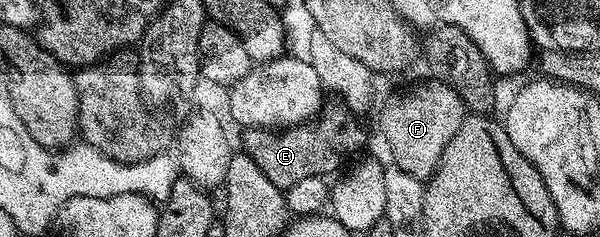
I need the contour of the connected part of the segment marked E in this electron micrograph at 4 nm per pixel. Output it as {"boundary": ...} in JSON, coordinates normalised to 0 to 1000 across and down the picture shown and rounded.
{"boundary":[[[555,430],[542,439],[527,498],[498,527],[468,544],[427,532],[408,540],[403,561],[407,565],[402,612],[405,641],[423,671],[423,688],[435,705],[437,730],[455,781],[475,806],[510,747],[547,747],[547,734],[557,726],[580,658],[590,650],[610,586],[605,536],[593,511],[595,489],[568,430]]]}

